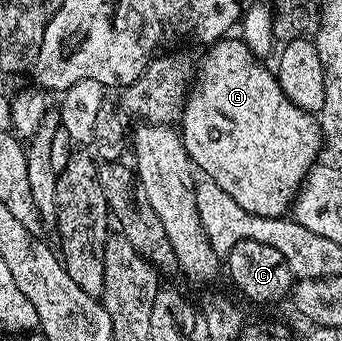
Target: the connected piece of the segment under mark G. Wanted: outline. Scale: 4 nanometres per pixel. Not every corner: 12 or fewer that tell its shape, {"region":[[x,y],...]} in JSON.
{"region":[[244,39],[210,42],[179,120],[194,168],[282,218],[323,151]]}

